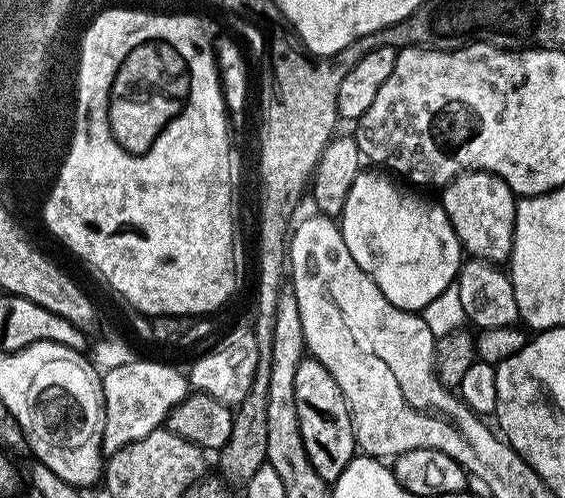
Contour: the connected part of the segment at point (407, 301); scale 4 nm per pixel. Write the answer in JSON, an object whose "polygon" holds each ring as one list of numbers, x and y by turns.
{"polygon":[[364,170,353,181,353,189,349,189,349,197,341,216,343,240,345,245,349,245,349,253,353,253,353,261,361,265,363,272,379,286,389,302,402,311,419,313,425,305,429,305,429,301,433,301,433,297,437,297,456,282,461,266,459,238,451,228,442,202,435,200,434,203,433,200,426,199,423,195,414,195,411,191,402,195,395,188,396,180,383,175,374,175,373,172]]}

